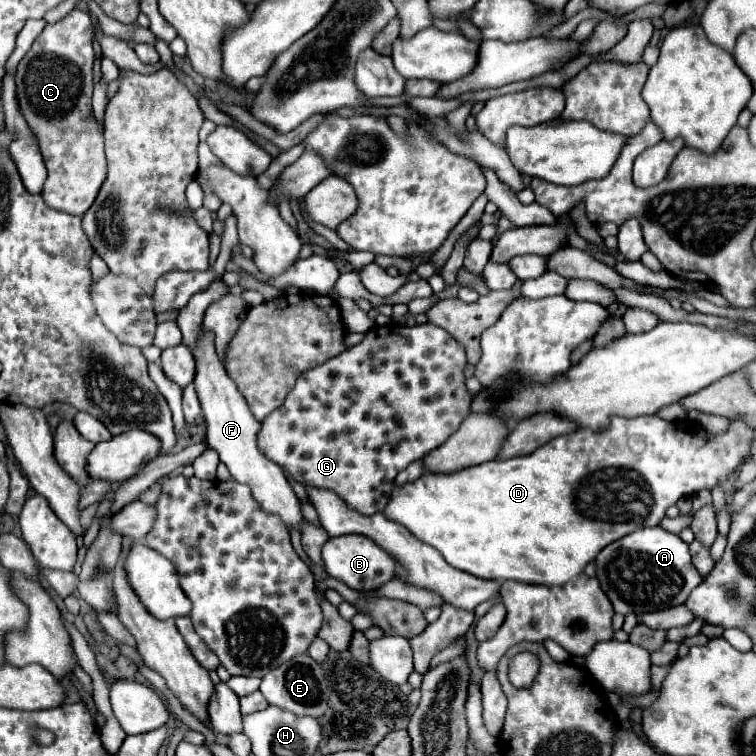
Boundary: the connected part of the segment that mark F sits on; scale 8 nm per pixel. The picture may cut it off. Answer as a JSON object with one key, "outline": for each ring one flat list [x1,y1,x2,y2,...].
{"outline":[[200,327,198,341,192,347,192,355,196,359,196,375,194,375,194,387,202,405,202,413,206,419,206,441,208,445,220,455,220,461,228,467,232,479,236,479,242,485,248,485,252,489,254,499,262,505,266,513,276,513,286,527,300,527,302,523,302,511,300,501,296,493,292,491,290,483,284,477,284,471,280,465,270,461,258,447,258,431,260,421,254,419,254,415,248,409,246,399,234,385,232,377,224,369,216,349,214,349,214,335]]}

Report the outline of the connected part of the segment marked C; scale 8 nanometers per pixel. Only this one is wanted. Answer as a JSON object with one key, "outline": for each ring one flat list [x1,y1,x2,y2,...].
{"outline":[[72,13,64,17,58,23,46,25,42,35,34,41,32,49,26,53,22,63,18,65,16,71,16,99,18,107,28,121,32,133,38,137,40,151,48,169,48,179,42,189,44,203,56,211,70,213,70,215,84,215,104,179,108,173,106,167,106,155,104,155,104,135,102,135,102,125,96,121,94,111,92,111,92,89,94,89,94,79,92,79,92,67,94,67,94,47,92,47,92,25,90,25,90,15,86,13]]}

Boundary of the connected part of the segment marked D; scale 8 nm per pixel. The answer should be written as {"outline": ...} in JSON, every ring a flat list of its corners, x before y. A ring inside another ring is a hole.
{"outline":[[612,417,610,427,594,433,580,427,536,449,532,455,504,461,486,461,454,473,424,473,420,479,394,485,384,507,390,521,404,525,426,545,432,545,452,567,482,579,514,579,538,585,562,585,576,579,586,563,594,561,598,551,630,531,658,525,666,509,682,497,692,497,702,489,714,489,728,479,738,465,750,457,754,429,742,419,730,421,724,435,710,435,696,421,676,423,652,417],[630,437,638,437,642,449,630,449]]}

